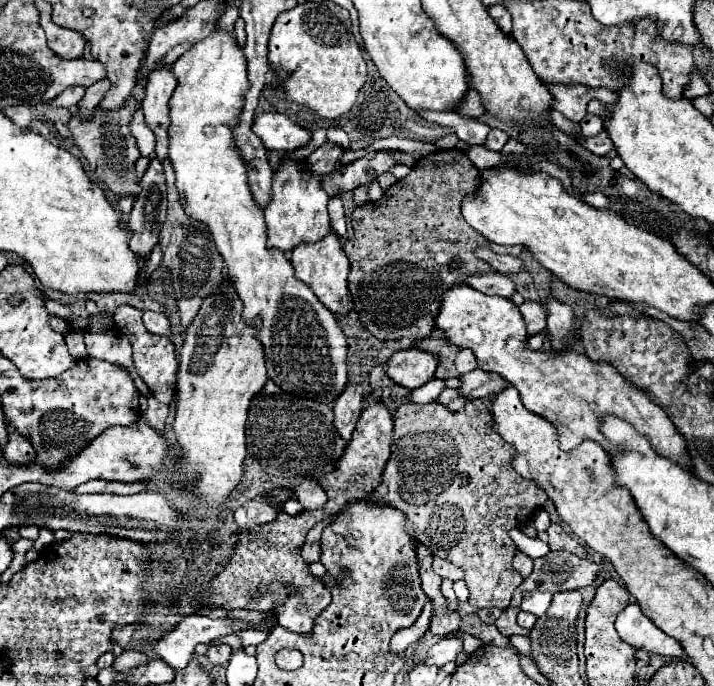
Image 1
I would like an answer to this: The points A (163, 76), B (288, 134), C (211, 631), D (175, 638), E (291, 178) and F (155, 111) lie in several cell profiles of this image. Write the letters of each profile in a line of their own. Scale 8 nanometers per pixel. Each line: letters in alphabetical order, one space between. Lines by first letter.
A F
B
C D
E

